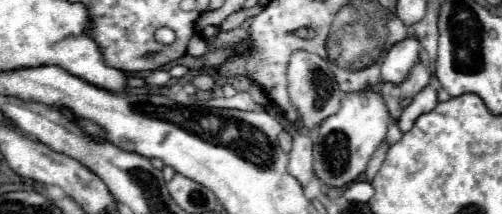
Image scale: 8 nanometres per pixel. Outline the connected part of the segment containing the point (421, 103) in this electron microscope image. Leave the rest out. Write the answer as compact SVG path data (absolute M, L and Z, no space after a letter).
M425 86L413 100L411 104L407 106L407 110L403 110L403 114L399 116L397 124L401 128L401 132L409 132L413 122L425 114L425 112L431 112L433 108L437 106L437 90L433 86Z

